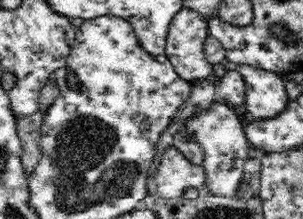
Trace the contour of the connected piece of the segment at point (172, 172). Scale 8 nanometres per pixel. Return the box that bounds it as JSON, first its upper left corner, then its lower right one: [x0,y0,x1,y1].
[154,147,204,200]

